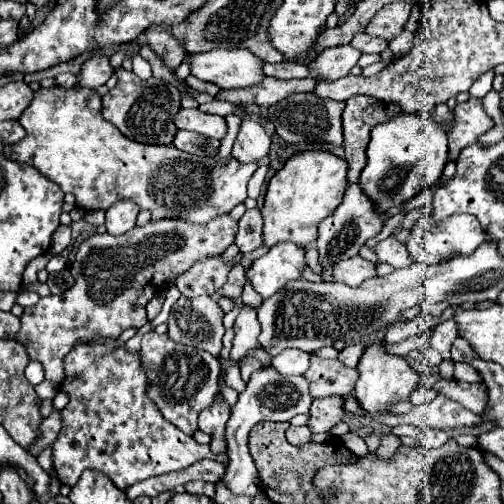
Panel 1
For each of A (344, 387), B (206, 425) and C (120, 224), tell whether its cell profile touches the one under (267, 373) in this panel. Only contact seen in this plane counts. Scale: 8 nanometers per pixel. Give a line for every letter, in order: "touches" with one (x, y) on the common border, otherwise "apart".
A: touches (308, 386)
B: touches (225, 429)
C: apart

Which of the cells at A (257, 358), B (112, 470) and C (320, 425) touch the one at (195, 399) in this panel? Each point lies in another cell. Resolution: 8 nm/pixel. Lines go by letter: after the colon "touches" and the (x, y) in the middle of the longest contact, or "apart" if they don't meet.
A: apart
B: touches (155, 405)
C: apart

